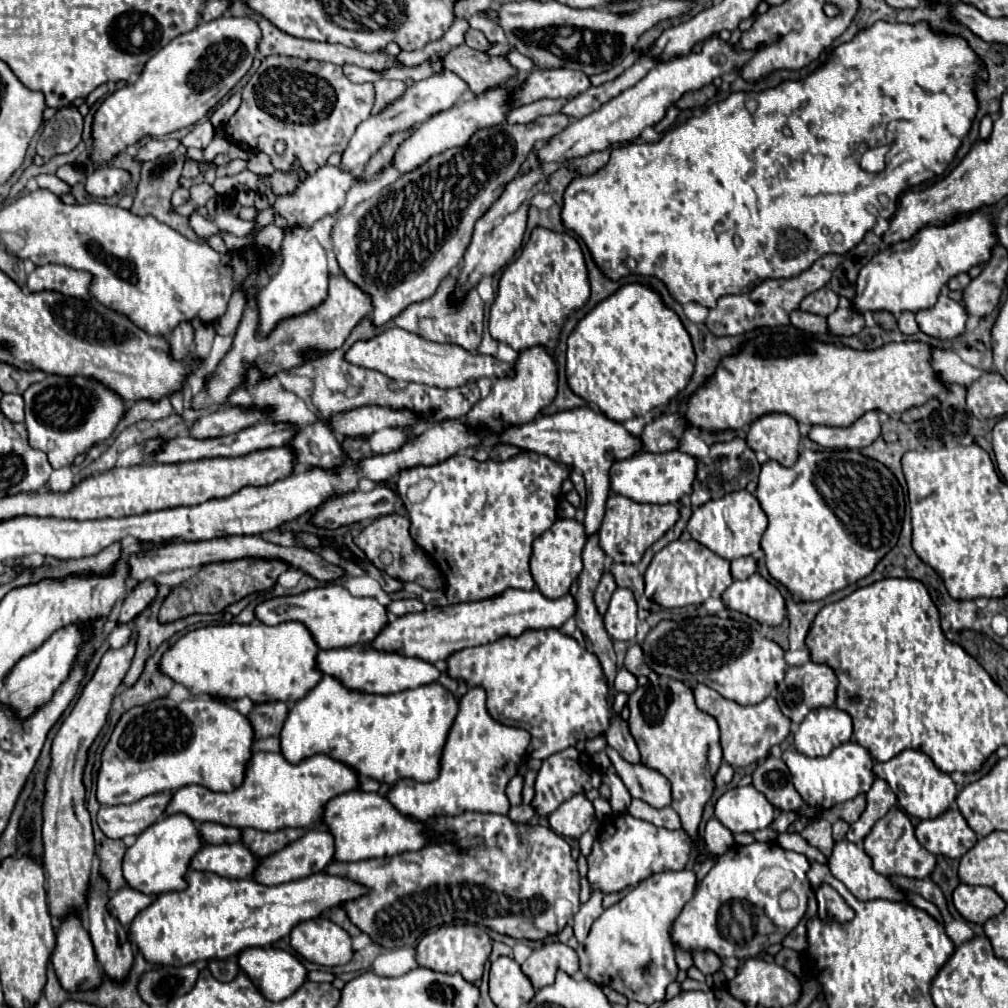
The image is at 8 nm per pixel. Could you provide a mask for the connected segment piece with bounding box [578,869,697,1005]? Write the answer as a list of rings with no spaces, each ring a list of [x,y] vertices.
[[[681,869],[681,871],[663,871],[647,877],[635,889],[631,889],[619,903],[605,909],[601,917],[595,919],[589,937],[582,946],[585,953],[578,953],[580,970],[593,983],[609,985],[611,989],[625,995],[629,1001],[639,1001],[651,1005],[665,997],[665,989],[671,981],[677,979],[677,965],[675,965],[675,947],[669,939],[669,929],[673,919],[681,913],[683,905],[693,897],[697,887],[695,871]]]

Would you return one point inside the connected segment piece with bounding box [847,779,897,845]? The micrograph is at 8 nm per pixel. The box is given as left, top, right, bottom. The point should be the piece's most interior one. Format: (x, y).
(880, 798)

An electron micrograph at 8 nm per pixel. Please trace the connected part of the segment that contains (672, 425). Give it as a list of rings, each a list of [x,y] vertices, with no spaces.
[[[661,415],[653,423],[645,425],[639,441],[641,441],[641,451],[651,451],[651,453],[665,453],[677,449],[683,431],[687,429],[687,423],[683,415]]]

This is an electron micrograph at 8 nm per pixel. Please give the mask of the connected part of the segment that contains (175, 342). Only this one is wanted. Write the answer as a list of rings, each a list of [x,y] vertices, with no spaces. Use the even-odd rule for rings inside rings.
[[[181,321],[175,331],[169,335],[169,343],[171,343],[171,355],[175,359],[183,359],[185,355],[189,355],[191,347],[193,347],[193,325],[191,321]]]

